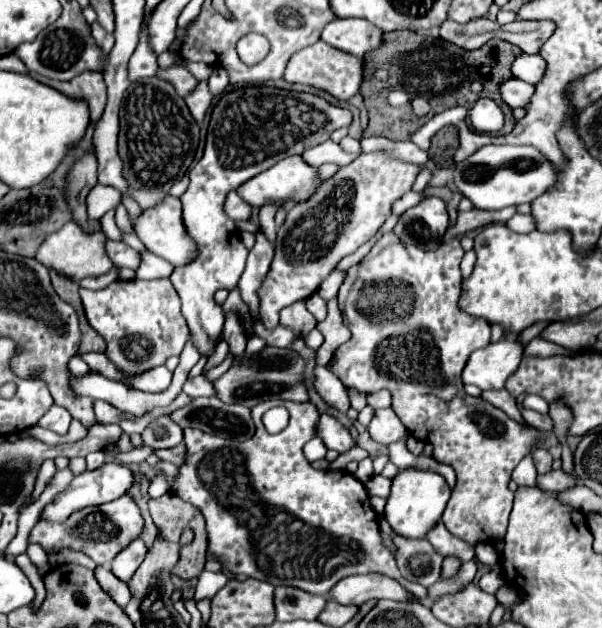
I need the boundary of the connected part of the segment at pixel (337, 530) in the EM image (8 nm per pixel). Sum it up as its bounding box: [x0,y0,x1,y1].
[172,400,426,598]

